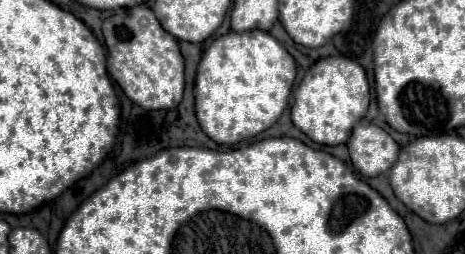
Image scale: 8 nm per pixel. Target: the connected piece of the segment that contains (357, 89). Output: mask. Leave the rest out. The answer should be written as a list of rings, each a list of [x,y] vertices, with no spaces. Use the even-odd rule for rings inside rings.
[[[334,55],[316,61],[298,83],[292,105],[292,121],[312,141],[320,145],[346,143],[354,123],[358,123],[370,103],[370,85],[362,65],[350,57]]]

